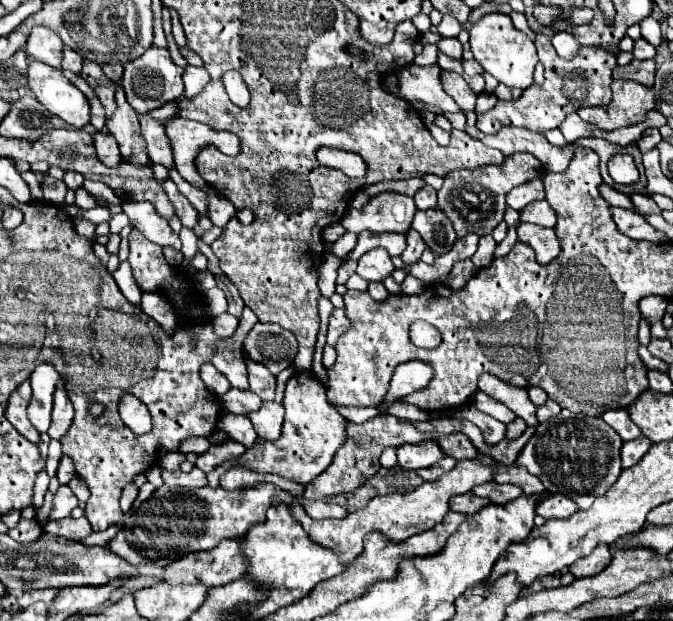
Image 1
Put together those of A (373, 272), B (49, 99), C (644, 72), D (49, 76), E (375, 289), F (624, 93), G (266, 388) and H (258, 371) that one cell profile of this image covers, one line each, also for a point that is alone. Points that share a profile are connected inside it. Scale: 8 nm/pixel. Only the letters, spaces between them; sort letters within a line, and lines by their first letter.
A
B D
C
E
F
G H

